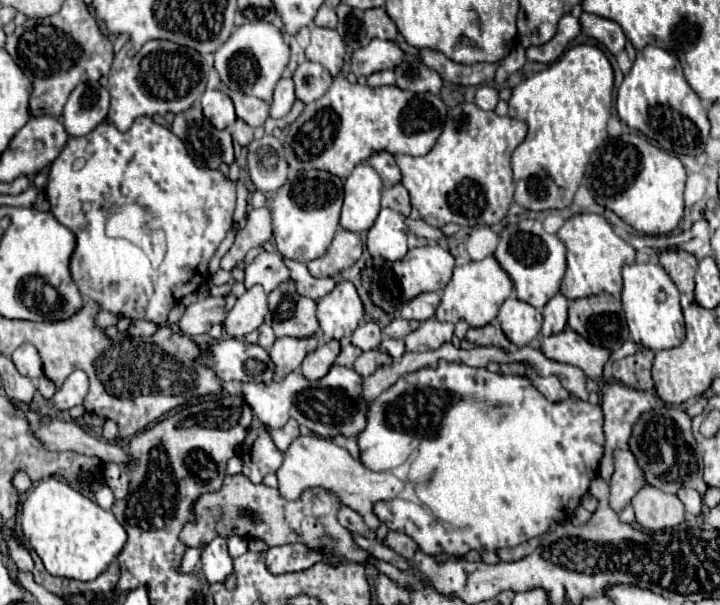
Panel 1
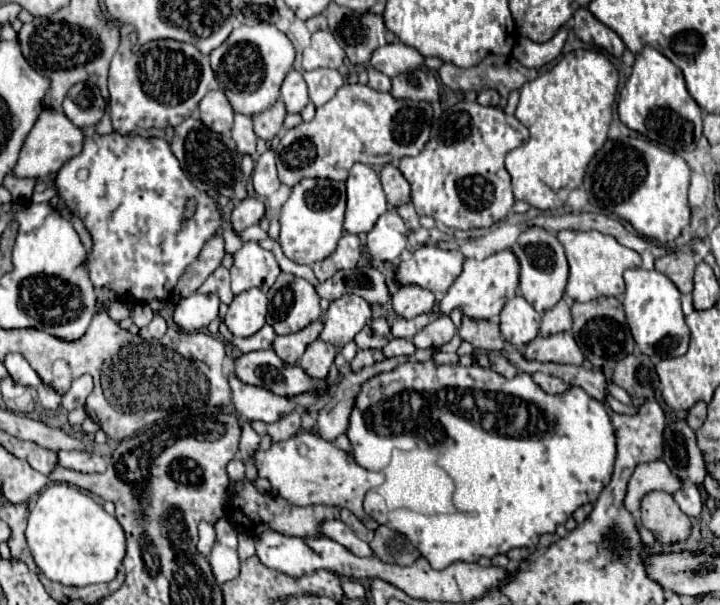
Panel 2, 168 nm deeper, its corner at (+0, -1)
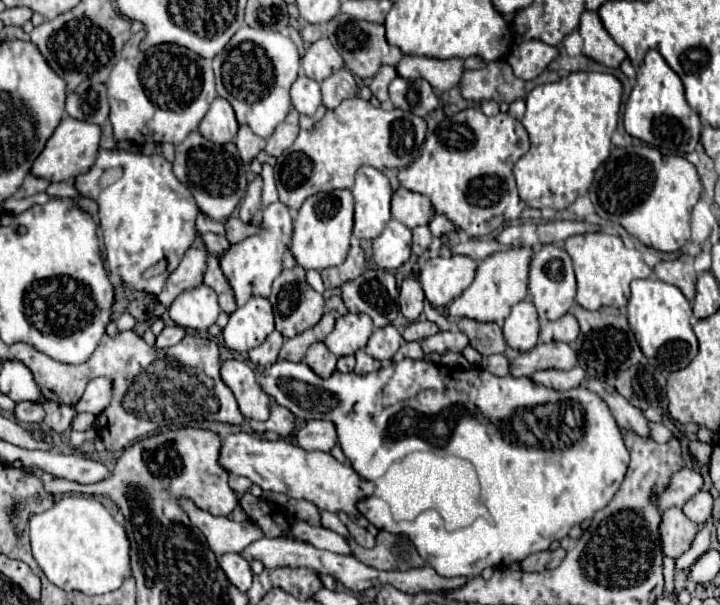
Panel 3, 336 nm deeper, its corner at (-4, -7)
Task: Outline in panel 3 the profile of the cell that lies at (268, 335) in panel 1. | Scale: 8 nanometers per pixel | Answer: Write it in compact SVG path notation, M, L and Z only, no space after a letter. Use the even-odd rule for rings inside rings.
M275 330L273 334L267 336L267 340L265 340L261 346L249 350L247 354L249 354L251 362L255 362L255 364L267 368L267 366L271 366L273 362L277 362L277 356L279 356L279 350L281 350L283 342L285 342L285 338Z

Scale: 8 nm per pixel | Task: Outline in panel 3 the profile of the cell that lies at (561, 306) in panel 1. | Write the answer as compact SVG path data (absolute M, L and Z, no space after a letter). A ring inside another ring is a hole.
M565 314L559 320L547 322L539 334L543 342L565 342L565 344L575 342L577 336L579 336L579 322L575 320L573 314Z

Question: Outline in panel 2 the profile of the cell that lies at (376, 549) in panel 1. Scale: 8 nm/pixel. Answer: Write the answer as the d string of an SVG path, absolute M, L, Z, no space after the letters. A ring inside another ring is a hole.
M327 520L321 524L321 534L339 542L341 546L345 546L347 550L351 550L357 556L375 556L373 550L369 548L367 542L363 542L361 538L357 538L341 520Z

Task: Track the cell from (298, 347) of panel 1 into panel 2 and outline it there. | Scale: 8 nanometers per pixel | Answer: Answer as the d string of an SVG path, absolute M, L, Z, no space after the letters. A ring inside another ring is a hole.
M317 320L313 324L309 324L307 328L295 332L295 334L287 334L287 336L277 336L273 340L273 350L275 354L285 362L285 364L297 364L299 358L303 356L305 348L319 338L319 332L323 330L323 322Z

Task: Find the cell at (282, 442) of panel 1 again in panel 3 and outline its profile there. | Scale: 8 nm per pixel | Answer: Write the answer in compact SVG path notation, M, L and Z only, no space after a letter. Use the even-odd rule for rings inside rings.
M271 404L271 416L265 420L265 422L259 422L259 420L249 420L249 424L251 424L251 428L255 430L255 432L265 432L265 430L273 430L273 432L277 432L279 436L289 436L291 432L293 432L293 428L295 428L295 416L289 412L289 410L285 410L283 406L279 406L279 404Z

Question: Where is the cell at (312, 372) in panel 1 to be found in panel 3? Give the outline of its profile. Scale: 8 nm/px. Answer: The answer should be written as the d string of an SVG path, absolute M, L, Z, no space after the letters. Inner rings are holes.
M315 342L315 344L307 350L303 362L305 362L317 376L329 378L331 372L335 370L337 358L329 352L329 348L327 348L323 342Z

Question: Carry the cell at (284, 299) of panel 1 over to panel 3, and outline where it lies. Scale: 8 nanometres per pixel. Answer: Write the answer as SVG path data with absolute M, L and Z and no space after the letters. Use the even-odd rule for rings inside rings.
M295 266L291 270L283 270L275 282L273 282L273 290L269 296L269 302L275 304L275 328L285 336L285 338L293 338L301 332L305 332L307 328L313 328L321 316L323 316L323 306L325 300L319 292L315 292L307 280L305 280L305 270L301 266Z

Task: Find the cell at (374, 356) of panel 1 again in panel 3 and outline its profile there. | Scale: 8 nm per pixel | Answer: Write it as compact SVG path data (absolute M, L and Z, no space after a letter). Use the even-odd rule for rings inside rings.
M357 350L355 358L357 358L355 374L369 374L369 372L373 372L373 370L377 370L377 368L379 368L379 364L377 364L371 356L367 356L367 354L365 354L365 350Z

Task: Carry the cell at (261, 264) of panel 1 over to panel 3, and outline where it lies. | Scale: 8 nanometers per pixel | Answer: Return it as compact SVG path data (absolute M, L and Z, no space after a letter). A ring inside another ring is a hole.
M273 202L263 212L261 230L237 244L231 244L229 250L221 256L219 264L231 288L235 290L237 306L243 306L253 296L267 298L271 294L271 284L283 270L283 254L289 248L291 234L293 234L293 218L289 214L289 208L281 202Z

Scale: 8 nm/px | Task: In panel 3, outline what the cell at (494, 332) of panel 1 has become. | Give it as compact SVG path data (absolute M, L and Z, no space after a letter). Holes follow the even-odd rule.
M459 318L457 328L467 334L469 344L483 356L503 354L507 344L501 328L495 322L477 322L471 318Z

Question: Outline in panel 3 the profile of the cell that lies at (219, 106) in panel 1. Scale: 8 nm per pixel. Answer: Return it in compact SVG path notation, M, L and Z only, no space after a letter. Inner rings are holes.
M215 98L209 112L199 124L199 132L213 144L227 144L237 136L239 124L235 112L225 98Z

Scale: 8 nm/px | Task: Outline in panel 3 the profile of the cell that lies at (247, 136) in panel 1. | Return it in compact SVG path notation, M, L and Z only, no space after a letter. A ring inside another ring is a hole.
M241 126L239 132L237 132L237 136L235 136L235 146L237 146L239 154L241 154L241 160L245 164L249 164L265 148L265 140L259 138L259 136L255 136L249 130L249 126Z

